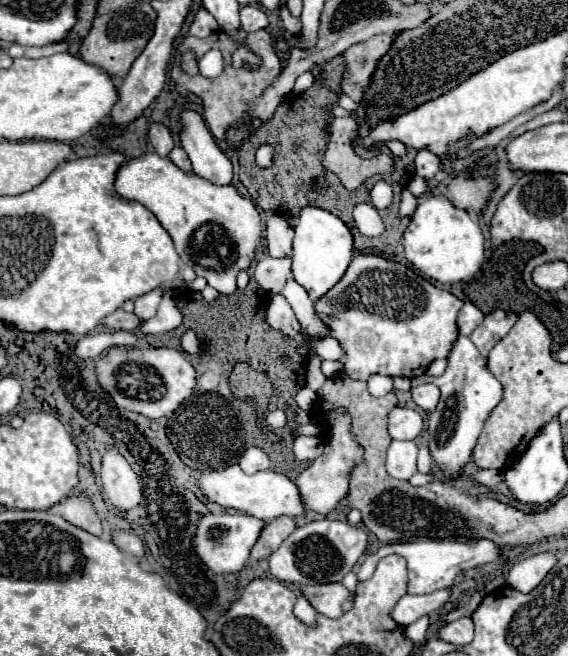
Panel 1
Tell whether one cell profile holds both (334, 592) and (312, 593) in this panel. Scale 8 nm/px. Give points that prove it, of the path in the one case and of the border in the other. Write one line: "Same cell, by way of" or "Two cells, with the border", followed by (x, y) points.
Same cell, by way of (323, 590)

